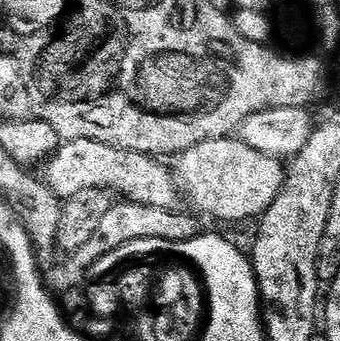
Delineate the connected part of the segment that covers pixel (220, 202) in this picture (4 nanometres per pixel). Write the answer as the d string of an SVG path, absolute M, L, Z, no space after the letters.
M239 137L215 138L184 151L175 159L176 189L193 206L197 215L209 214L220 222L259 219L274 204L284 189L286 166L281 159L254 152Z

